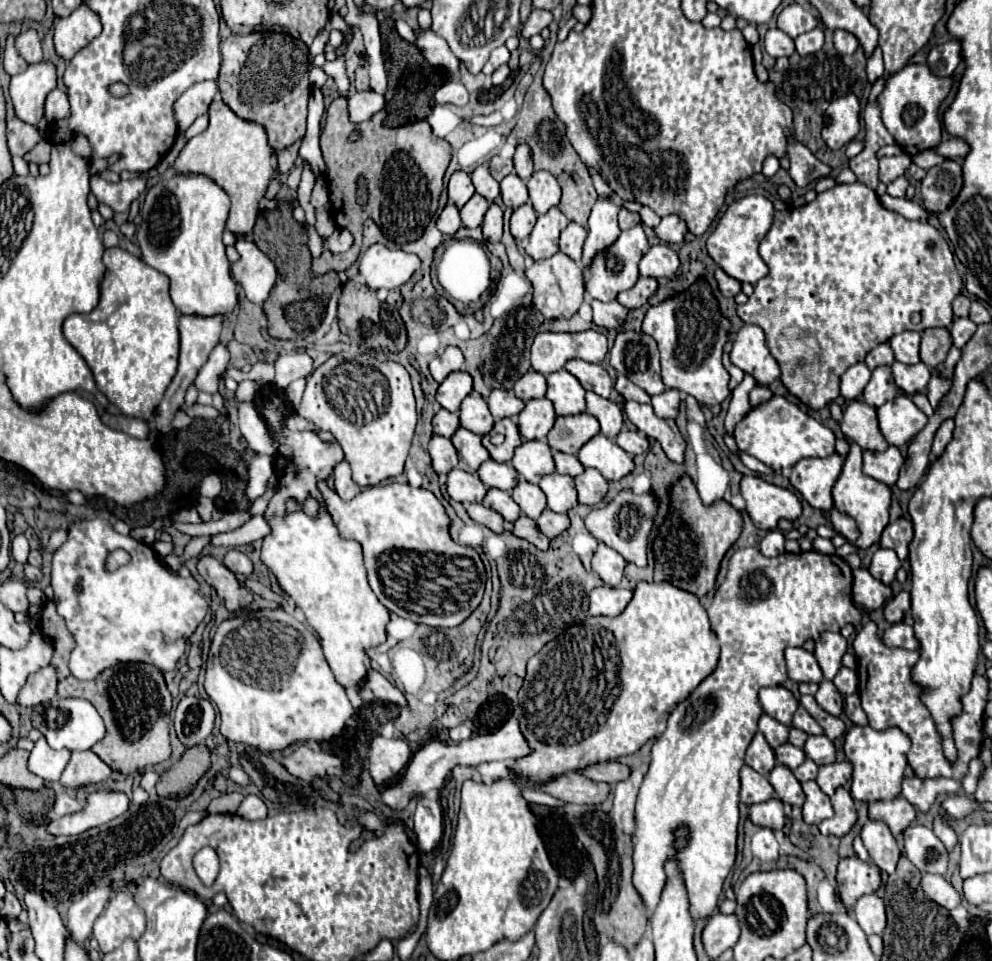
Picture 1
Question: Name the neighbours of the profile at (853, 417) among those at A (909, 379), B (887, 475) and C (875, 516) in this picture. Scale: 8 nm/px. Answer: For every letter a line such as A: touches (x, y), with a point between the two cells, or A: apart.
A: apart
B: touches (875, 450)
C: touches (856, 444)

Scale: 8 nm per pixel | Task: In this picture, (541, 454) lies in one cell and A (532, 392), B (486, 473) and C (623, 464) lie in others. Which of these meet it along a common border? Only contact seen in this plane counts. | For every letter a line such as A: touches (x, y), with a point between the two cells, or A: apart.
A: apart
B: touches (516, 469)
C: apart

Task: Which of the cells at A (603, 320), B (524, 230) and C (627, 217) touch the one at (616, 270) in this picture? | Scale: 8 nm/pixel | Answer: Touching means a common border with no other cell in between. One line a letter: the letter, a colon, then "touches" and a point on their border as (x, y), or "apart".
A: touches (604, 301)
B: apart
C: touches (631, 227)

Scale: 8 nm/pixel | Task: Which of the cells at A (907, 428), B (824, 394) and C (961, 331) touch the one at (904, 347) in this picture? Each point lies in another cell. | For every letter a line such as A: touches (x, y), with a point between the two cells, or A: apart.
A: apart
B: touches (901, 332)
C: apart

